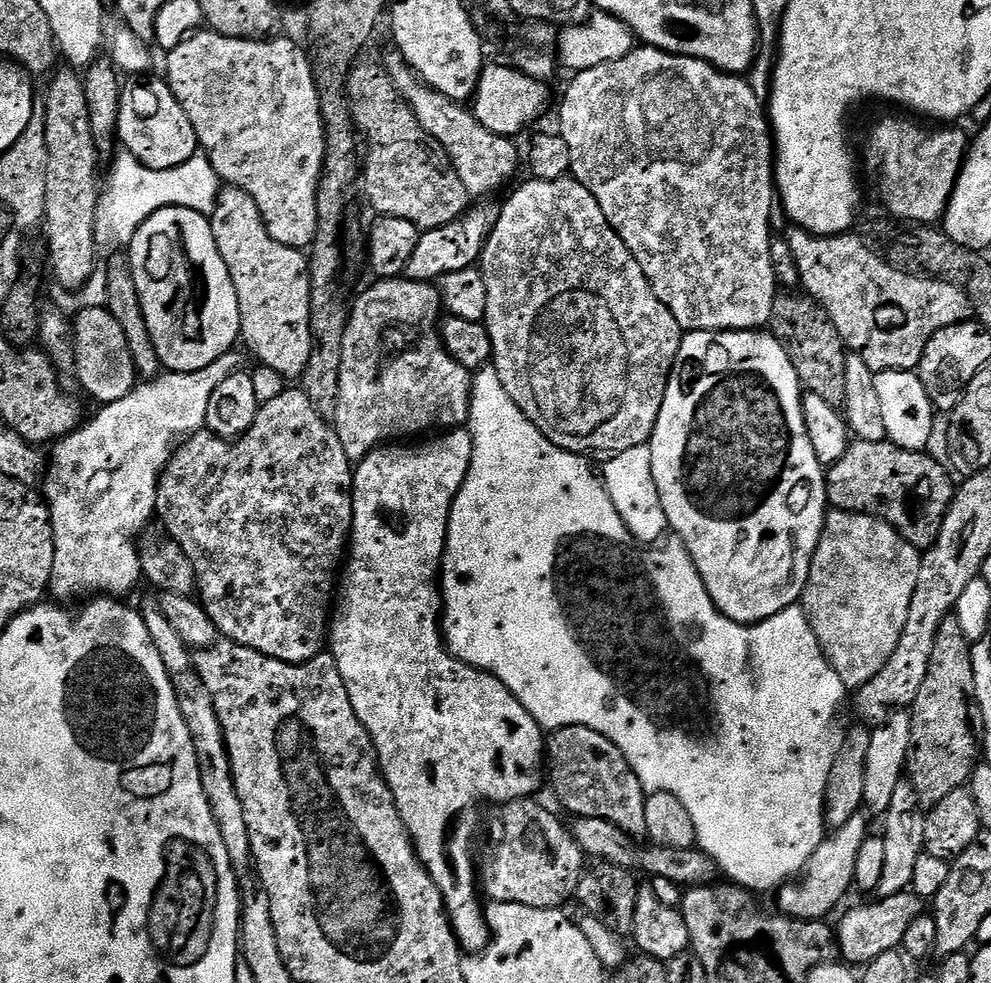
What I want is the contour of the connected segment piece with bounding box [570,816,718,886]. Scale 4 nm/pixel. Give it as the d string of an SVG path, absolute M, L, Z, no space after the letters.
M577 816L571 822L573 824L570 824L570 831L585 857L596 856L597 861L605 860L611 864L619 864L621 868L635 870L637 873L648 872L649 877L670 878L670 882L681 886L711 884L717 879L717 865L711 857L701 852L699 847L674 850L661 844L649 843L648 848L643 848L637 837L629 836L627 832L614 826L614 822L606 822L602 818L590 818L589 816Z

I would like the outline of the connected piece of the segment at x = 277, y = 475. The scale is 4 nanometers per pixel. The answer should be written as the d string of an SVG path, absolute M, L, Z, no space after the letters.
M289 387L282 394L278 394L278 398L274 398L271 402L266 402L260 405L258 414L254 418L254 426L250 426L250 430L242 437L235 440L224 440L221 436L216 436L207 430L201 430L187 437L173 451L168 464L164 468L163 474L160 476L160 485L158 486L158 498L156 499L156 511L158 513L158 520L164 523L164 528L170 539L175 542L178 547L186 554L186 558L190 560L194 566L194 574L196 575L196 592L200 605L206 610L206 614L210 614L210 618L214 622L217 633L225 640L232 640L236 644L246 646L255 652L261 652L263 656L269 656L275 660L281 660L287 664L305 664L308 660L314 659L325 651L326 641L330 636L330 613L334 608L334 593L338 588L338 573L341 571L342 565L346 560L346 549L350 544L350 537L352 535L352 477L354 475L353 461L348 459L346 450L342 450L342 442L338 442L338 434L335 427L329 421L323 420L318 414L318 410L314 406L310 406L310 398L306 398L306 394L299 387Z

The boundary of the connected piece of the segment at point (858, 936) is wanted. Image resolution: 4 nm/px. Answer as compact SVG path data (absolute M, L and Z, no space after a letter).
M899 892L893 896L880 896L873 904L860 904L852 908L840 920L840 925L835 925L836 948L845 961L852 966L863 966L878 954L897 951L903 945L906 938L906 930L909 929L914 918L925 915L926 904L915 892Z

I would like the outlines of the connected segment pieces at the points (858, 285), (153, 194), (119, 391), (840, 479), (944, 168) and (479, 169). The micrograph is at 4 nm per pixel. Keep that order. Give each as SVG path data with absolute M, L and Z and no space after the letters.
M793 227L792 233L786 236L788 245L790 246L790 254L794 254L794 262L798 262L798 274L803 291L812 299L816 300L826 310L826 314L830 314L830 322L834 322L834 330L838 330L838 334L844 340L845 349L851 355L860 356L862 362L866 362L866 366L870 366L872 372L911 372L919 369L922 362L922 354L926 350L926 342L930 342L930 338L934 338L934 334L938 334L938 330L946 330L946 326L954 326L961 324L964 320L969 319L973 315L972 301L969 300L963 288L959 284L952 284L949 280L933 278L927 274L917 274L915 272L903 272L901 268L896 268L884 259L881 253L873 250L863 239L860 240L853 234L841 234L839 236L815 236L810 234L804 228Z
M120 150L115 153L112 173L107 173L106 189L96 211L96 235L101 241L131 245L134 234L155 212L163 208L189 208L211 217L220 196L222 181L203 154L191 156L185 164L170 170L150 170L134 158L134 154Z
M107 307L83 309L75 315L74 347L74 376L80 379L81 386L97 400L97 405L118 402L118 398L126 398L126 394L130 394L136 387L138 377L130 358L130 346L126 346L126 334L122 334L122 326L114 322Z
M853 439L846 454L842 454L842 458L838 458L838 462L834 462L827 469L826 494L829 505L837 512L867 512L869 516L876 516L896 528L898 534L902 534L902 538L906 538L906 542L910 542L914 547L921 550L932 548L936 539L940 537L942 522L952 504L954 484L952 488L953 477L949 469L943 463L940 465L934 457L927 456L928 454L924 450L911 452L899 448L897 444L888 440L866 442Z
M884 116L877 122L876 129L868 136L868 168L872 172L880 171L880 200L884 203L885 210L889 212L885 212L889 217L900 222L932 226L948 209L948 200L952 197L952 191L956 189L960 167L968 155L970 136L967 136L960 126L923 128L920 125L923 123L919 119L904 116Z
M392 50L382 60L382 67L390 82L394 82L394 86L410 106L410 110L414 110L414 118L422 122L422 130L426 130L426 134L430 134L446 150L469 197L495 197L492 196L495 192L502 191L515 178L516 171L522 168L522 152L521 149L520 152L516 149L517 141L513 137L486 130L486 126L482 126L474 113L461 101L446 98L446 94L434 90L425 80L421 80L420 75L404 61L404 55L400 51Z

